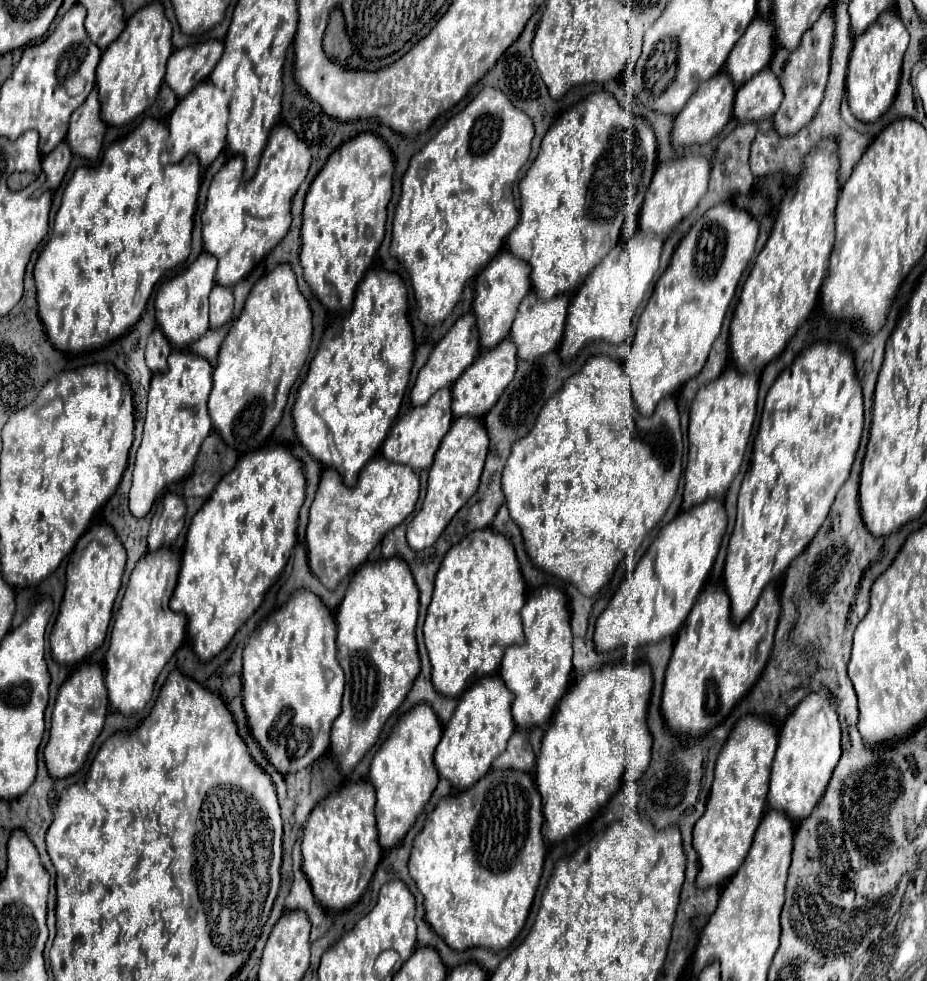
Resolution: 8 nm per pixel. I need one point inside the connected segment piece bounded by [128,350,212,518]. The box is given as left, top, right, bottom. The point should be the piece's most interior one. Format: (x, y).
(177, 421)

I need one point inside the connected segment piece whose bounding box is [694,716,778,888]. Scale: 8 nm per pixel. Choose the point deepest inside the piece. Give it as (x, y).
(722, 837)

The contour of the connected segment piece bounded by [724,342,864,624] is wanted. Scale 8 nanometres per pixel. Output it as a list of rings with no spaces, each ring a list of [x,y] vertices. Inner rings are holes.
[[[816,342],[804,350],[772,384],[766,396],[758,436],[754,440],[752,464],[742,480],[738,518],[728,542],[724,564],[724,588],[730,596],[730,616],[734,616],[734,624],[740,624],[752,612],[762,590],[786,572],[790,562],[802,554],[806,544],[810,544],[826,520],[838,490],[850,474],[862,436],[862,424],[864,400],[854,372],[854,358],[840,344]]]

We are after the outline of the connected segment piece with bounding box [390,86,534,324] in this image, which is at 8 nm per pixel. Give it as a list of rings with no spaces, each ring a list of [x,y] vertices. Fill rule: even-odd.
[[[486,86],[480,94],[420,150],[412,156],[410,166],[402,178],[402,196],[394,212],[394,228],[390,254],[410,274],[418,316],[424,324],[440,324],[458,304],[466,282],[476,276],[504,246],[506,236],[520,220],[514,204],[512,186],[520,168],[530,158],[534,126],[530,116],[518,110],[504,92]],[[418,166],[428,166],[428,176],[418,178]]]

